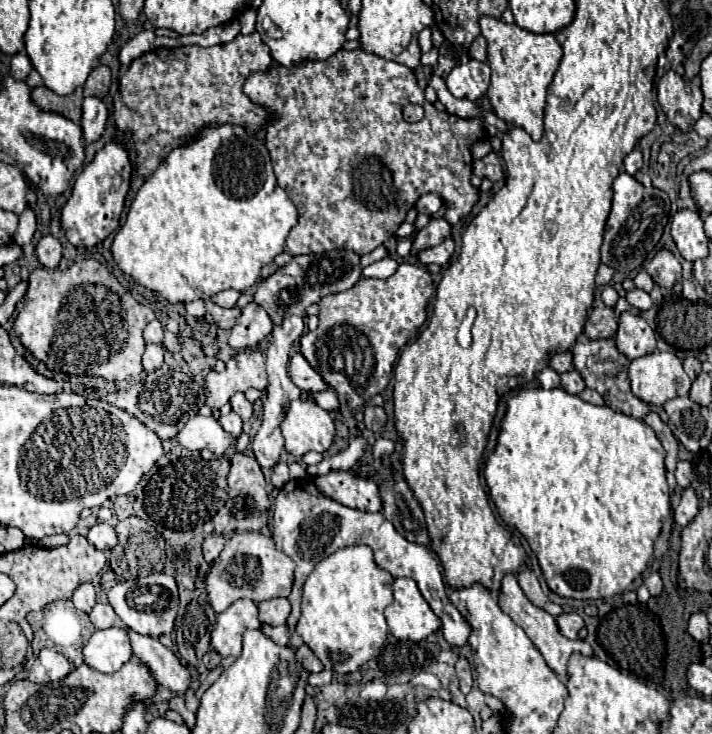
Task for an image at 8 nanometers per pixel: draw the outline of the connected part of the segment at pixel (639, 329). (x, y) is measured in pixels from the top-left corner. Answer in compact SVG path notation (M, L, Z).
M623 312L619 316L619 330L615 336L617 350L627 356L627 360L641 358L655 350L655 332L651 326L633 312Z

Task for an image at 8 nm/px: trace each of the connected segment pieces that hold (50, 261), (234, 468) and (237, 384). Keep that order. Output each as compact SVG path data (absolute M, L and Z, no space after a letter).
M43 236L43 238L37 242L35 254L37 254L39 264L41 264L43 268L49 268L49 270L57 268L59 262L61 262L61 256L63 256L59 240L53 238L53 236Z
M235 454L231 458L231 472L227 476L227 484L229 484L229 500L227 504L215 514L213 518L213 526L217 534L229 536L231 532L245 532L245 530L261 530L263 526L267 526L267 518L269 518L269 496L265 490L265 476L255 460L255 456L251 454Z
M259 348L241 350L229 360L225 372L211 370L205 376L205 404L213 408L211 416L217 420L219 406L227 404L233 394L245 392L247 388L265 390L267 384L263 352Z

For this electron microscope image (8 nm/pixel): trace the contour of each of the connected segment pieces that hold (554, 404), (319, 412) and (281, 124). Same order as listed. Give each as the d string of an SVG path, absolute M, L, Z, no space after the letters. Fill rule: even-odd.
M529 388L529 390L521 390L507 404L507 414L501 424L497 448L489 456L487 466L485 466L485 480L487 480L491 498L501 518L509 526L515 526L527 538L533 554L539 560L545 580L555 594L565 596L565 598L589 598L589 600L613 598L615 594L621 594L623 590L627 590L631 582L647 570L647 564L653 558L653 544L663 528L663 520L671 514L671 498L669 498L669 488L667 488L664 458L665 450L659 438L645 422L629 418L621 412L615 412L609 406L593 406L589 402L583 402L579 396L571 396L561 388L555 388L555 390Z
M293 400L289 404L281 430L285 450L297 460L309 450L327 452L335 436L335 424L329 412L309 400Z
M341 50L341 52L335 52L329 60L315 60L315 62L307 60L301 66L291 66L291 68L279 66L279 68L271 68L269 74L261 74L261 72L251 74L245 82L245 94L255 104L265 106L273 116L273 122L267 126L265 146L269 148L269 156L271 156L271 164L273 164L277 184L289 194L289 198L295 204L297 214L299 214L297 224L291 228L291 232L287 236L287 250L293 256L311 254L311 252L321 254L321 252L327 252L327 250L341 250L341 248L357 252L359 256L369 254L371 250L375 250L377 246L381 246L383 242L387 242L395 234L395 230L405 220L407 212L413 208L413 204L419 200L419 196L423 196L427 192L437 194L447 204L445 220L449 224L457 224L463 216L467 216L471 212L473 204L479 200L479 190L471 184L471 170L473 170L473 166L471 166L471 162L473 162L471 146L485 138L483 120L481 118L459 118L459 116L453 116L453 114L447 114L447 112L435 112L435 106L425 100L423 90L417 86L413 70L403 66L403 64L397 64L393 60L385 60L381 56L375 56L375 54L369 54L369 52L363 52L363 50L351 50L351 52ZM410 103L423 106L423 110L425 110L423 120L419 120L419 122L405 122L403 120L403 108ZM381 178L389 184L389 204L387 204L387 208L381 208L381 194L371 194L371 180L381 182Z

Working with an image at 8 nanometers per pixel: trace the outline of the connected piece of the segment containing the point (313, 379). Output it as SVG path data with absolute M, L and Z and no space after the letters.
M295 354L289 362L289 376L293 380L293 384L301 390L313 390L313 392L321 392L327 390L325 380L309 366L309 362L301 356Z

